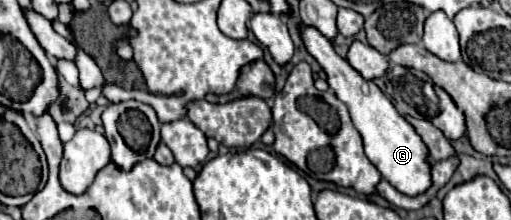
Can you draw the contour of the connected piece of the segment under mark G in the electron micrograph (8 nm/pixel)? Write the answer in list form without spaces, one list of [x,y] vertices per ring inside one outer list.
[[[303,23],[299,25],[299,35],[309,55],[315,57],[315,61],[327,73],[327,83],[331,91],[347,105],[353,125],[363,137],[365,155],[381,171],[383,179],[387,179],[397,191],[405,195],[425,193],[427,187],[431,185],[429,163],[425,161],[427,147],[421,141],[421,137],[415,133],[415,129],[397,113],[393,103],[383,95],[383,91],[373,81],[363,79],[355,69],[351,69],[351,65],[343,57],[335,53],[331,41],[325,35],[321,35],[315,27]]]

